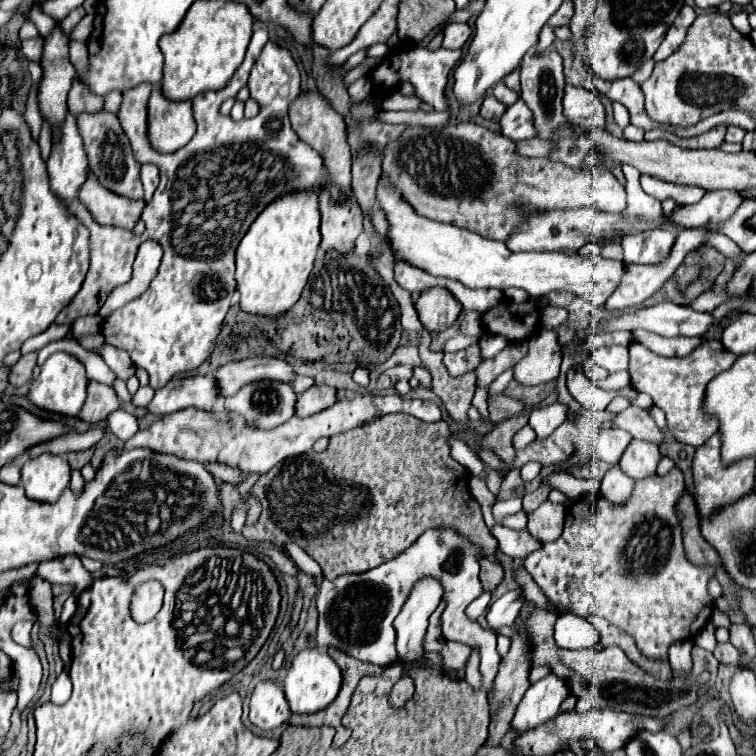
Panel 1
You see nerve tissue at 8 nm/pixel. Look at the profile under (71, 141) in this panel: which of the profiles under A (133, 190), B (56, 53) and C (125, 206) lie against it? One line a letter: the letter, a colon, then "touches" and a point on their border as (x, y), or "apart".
A: touches (82, 141)
B: touches (64, 118)
C: touches (82, 182)

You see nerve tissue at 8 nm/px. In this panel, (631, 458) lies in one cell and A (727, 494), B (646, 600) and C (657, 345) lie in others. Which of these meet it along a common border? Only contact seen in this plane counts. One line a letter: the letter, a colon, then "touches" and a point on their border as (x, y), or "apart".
A: apart
B: touches (644, 476)
C: apart

